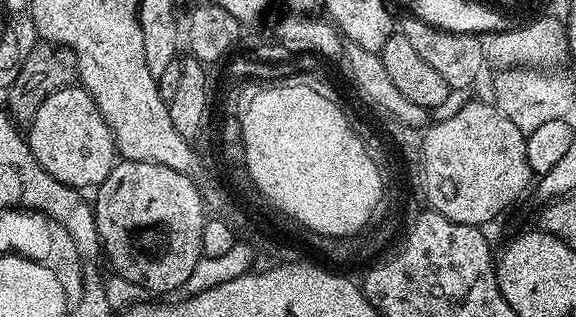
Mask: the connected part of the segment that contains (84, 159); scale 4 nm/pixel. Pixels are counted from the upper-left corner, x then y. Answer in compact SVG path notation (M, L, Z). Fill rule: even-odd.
M81 87L61 89L36 111L36 119L28 126L28 140L32 155L60 183L72 185L79 191L101 185L116 164L114 136L108 123L100 115L90 94Z

